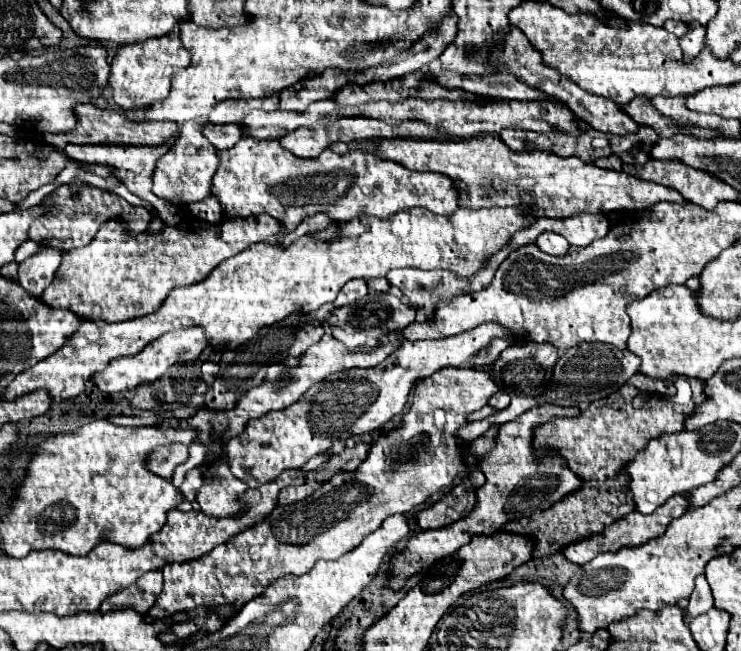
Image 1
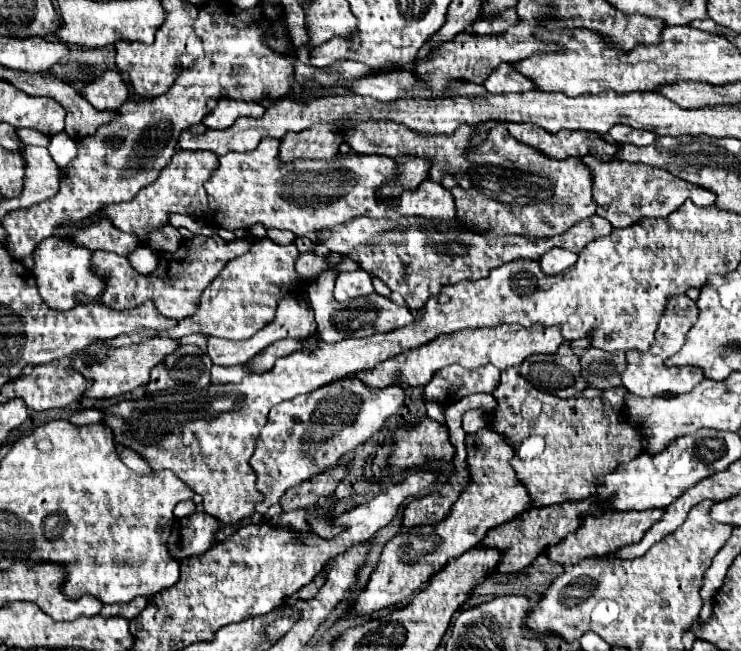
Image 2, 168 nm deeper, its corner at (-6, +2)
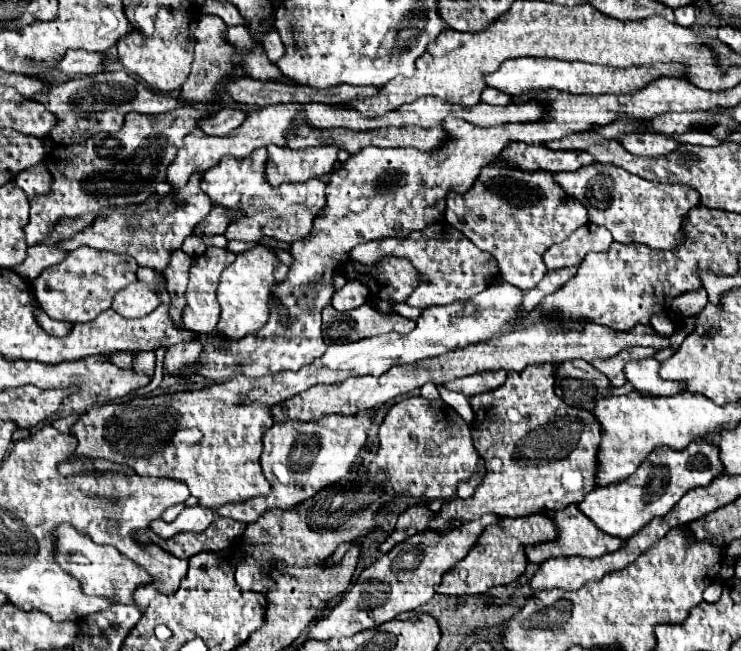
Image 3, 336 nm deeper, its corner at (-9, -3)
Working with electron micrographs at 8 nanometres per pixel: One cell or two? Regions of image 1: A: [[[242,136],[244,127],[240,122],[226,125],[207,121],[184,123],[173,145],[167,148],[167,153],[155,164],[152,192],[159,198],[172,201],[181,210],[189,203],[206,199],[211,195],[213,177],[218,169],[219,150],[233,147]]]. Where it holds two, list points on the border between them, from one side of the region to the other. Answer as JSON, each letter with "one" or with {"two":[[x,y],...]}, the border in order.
{"A":{"two":[[207,122],[203,127],[203,135],[218,150]]}}

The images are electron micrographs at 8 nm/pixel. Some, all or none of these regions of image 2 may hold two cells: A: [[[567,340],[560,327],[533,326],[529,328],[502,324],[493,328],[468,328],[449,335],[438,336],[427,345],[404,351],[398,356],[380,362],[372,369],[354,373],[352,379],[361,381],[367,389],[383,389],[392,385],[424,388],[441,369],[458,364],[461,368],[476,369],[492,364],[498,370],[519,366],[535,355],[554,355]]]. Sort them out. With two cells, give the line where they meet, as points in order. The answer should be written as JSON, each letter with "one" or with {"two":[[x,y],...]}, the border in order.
{"A":"one"}

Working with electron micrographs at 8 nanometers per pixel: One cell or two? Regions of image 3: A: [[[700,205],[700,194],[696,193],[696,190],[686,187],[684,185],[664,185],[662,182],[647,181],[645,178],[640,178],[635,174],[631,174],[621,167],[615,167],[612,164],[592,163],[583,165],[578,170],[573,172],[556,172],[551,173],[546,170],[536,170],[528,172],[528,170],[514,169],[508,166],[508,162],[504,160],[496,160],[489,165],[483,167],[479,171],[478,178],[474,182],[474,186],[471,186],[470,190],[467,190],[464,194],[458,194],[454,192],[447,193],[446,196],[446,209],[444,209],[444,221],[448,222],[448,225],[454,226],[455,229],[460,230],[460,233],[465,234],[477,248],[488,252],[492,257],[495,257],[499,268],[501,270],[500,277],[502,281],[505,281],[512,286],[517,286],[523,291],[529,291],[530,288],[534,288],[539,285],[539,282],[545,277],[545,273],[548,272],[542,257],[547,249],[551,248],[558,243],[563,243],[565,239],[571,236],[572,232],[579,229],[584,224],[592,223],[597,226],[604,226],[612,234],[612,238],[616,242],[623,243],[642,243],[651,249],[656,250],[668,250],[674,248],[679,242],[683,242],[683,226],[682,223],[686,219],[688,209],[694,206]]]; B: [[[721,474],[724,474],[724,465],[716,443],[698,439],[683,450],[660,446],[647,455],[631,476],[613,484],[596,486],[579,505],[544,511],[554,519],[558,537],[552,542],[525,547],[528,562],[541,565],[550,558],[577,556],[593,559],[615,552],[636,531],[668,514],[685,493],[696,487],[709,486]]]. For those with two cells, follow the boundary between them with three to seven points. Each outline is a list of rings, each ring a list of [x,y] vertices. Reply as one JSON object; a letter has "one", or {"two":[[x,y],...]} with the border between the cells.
{"A":{"two":[[554,173],[553,179],[587,210],[587,217],[590,222]]},"B":{"two":[[578,505],[604,532],[611,536],[621,537],[625,541]]}}

